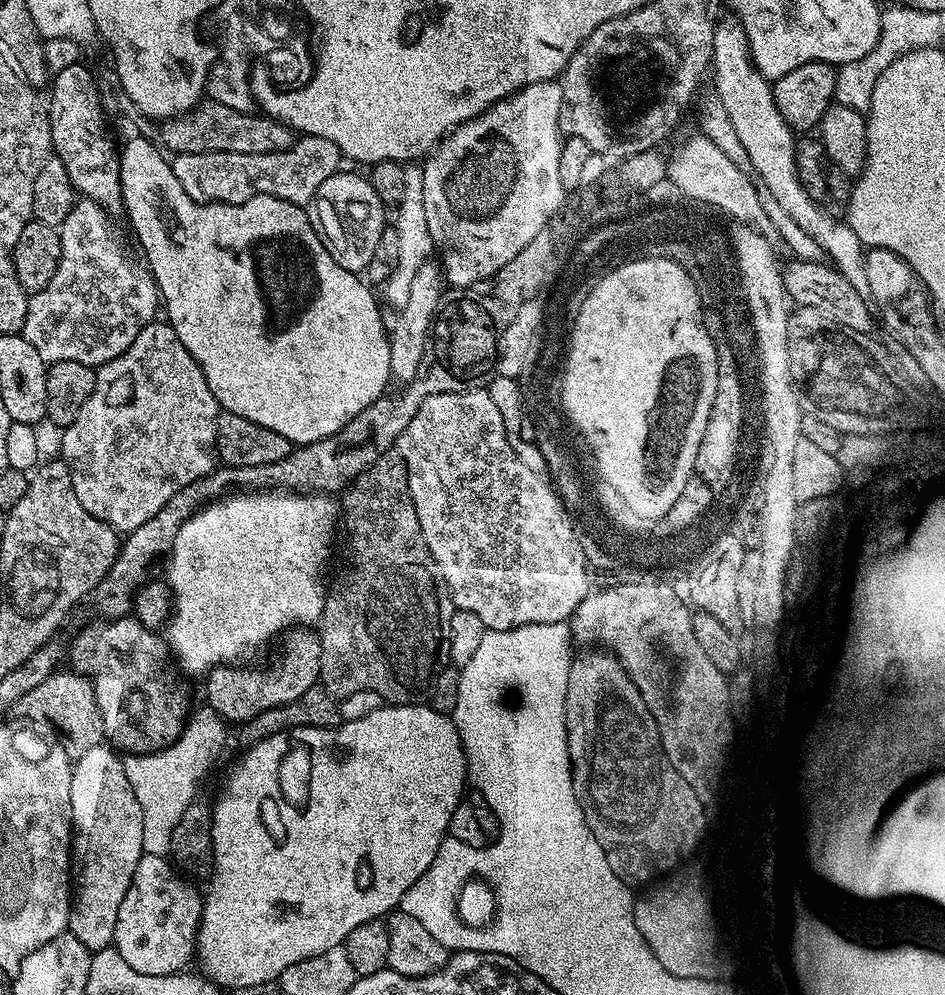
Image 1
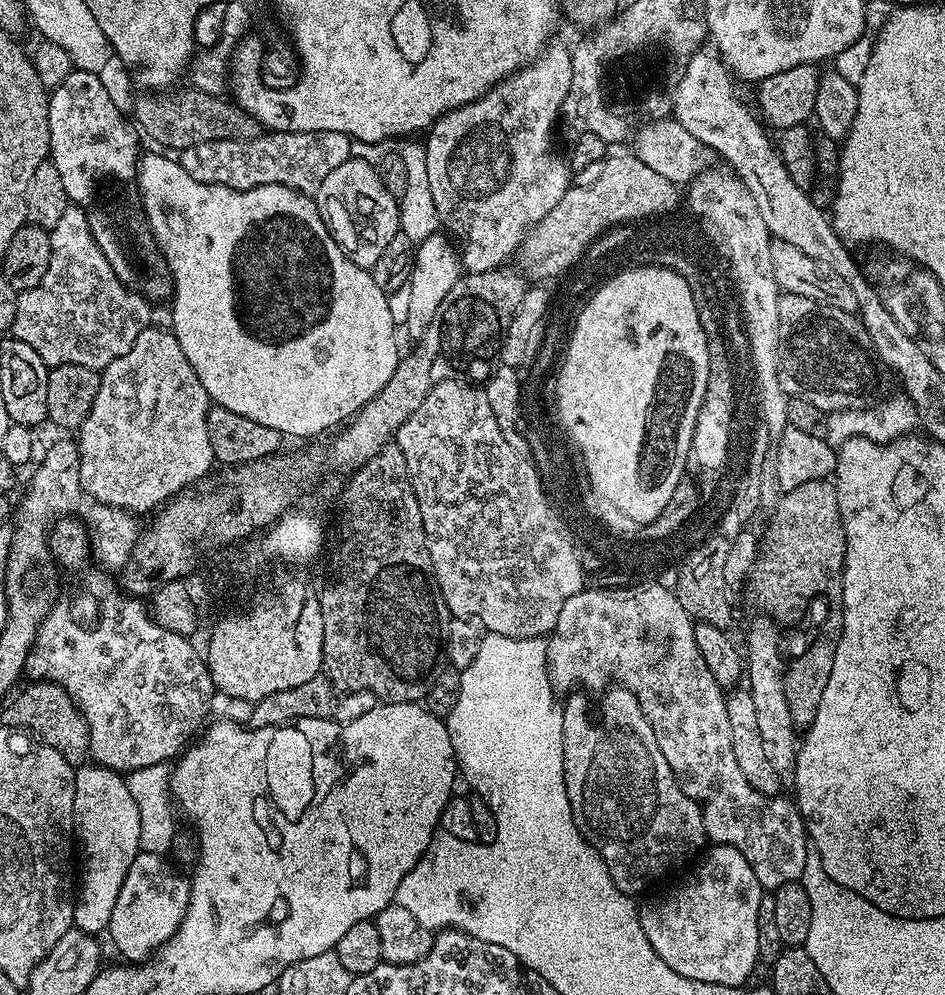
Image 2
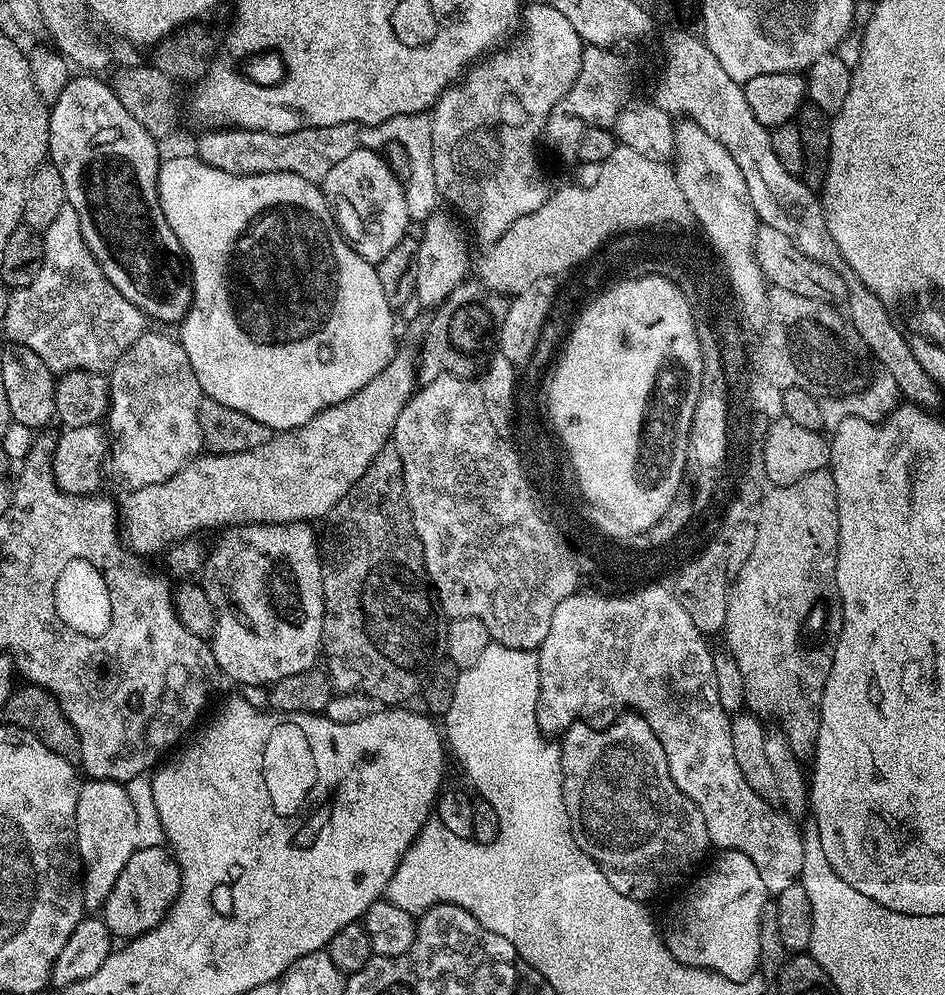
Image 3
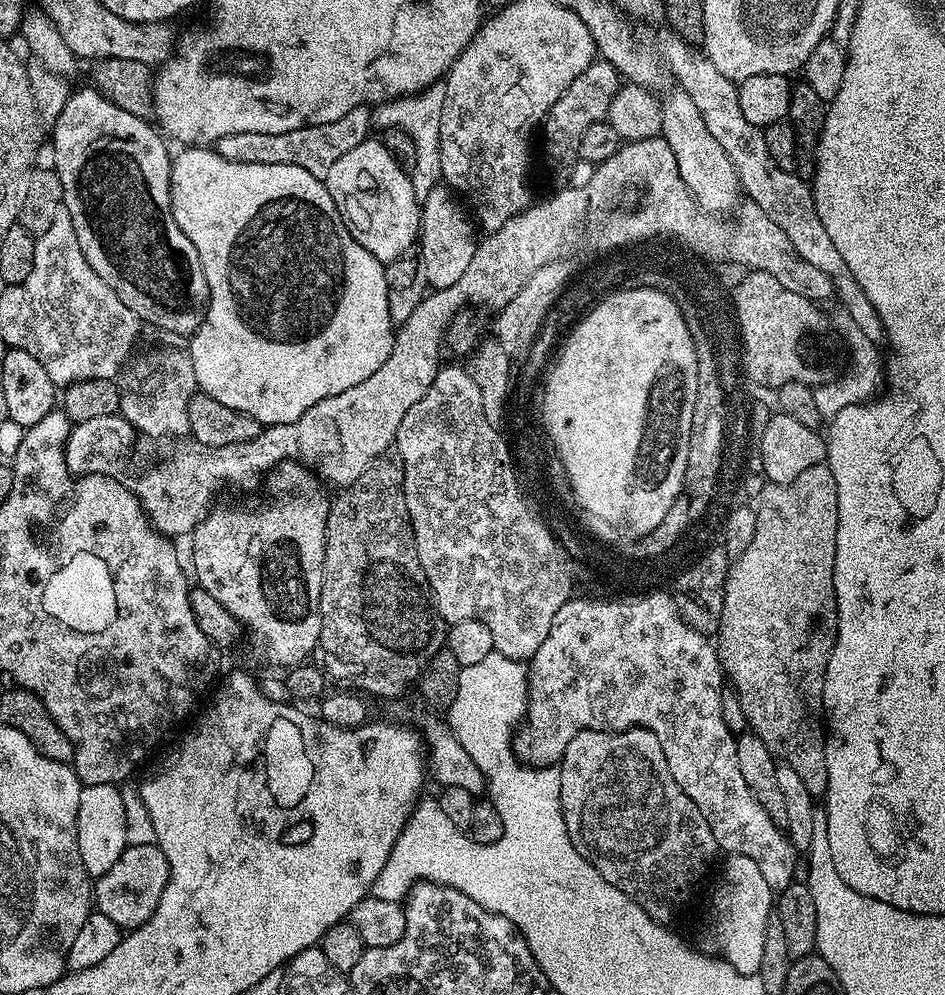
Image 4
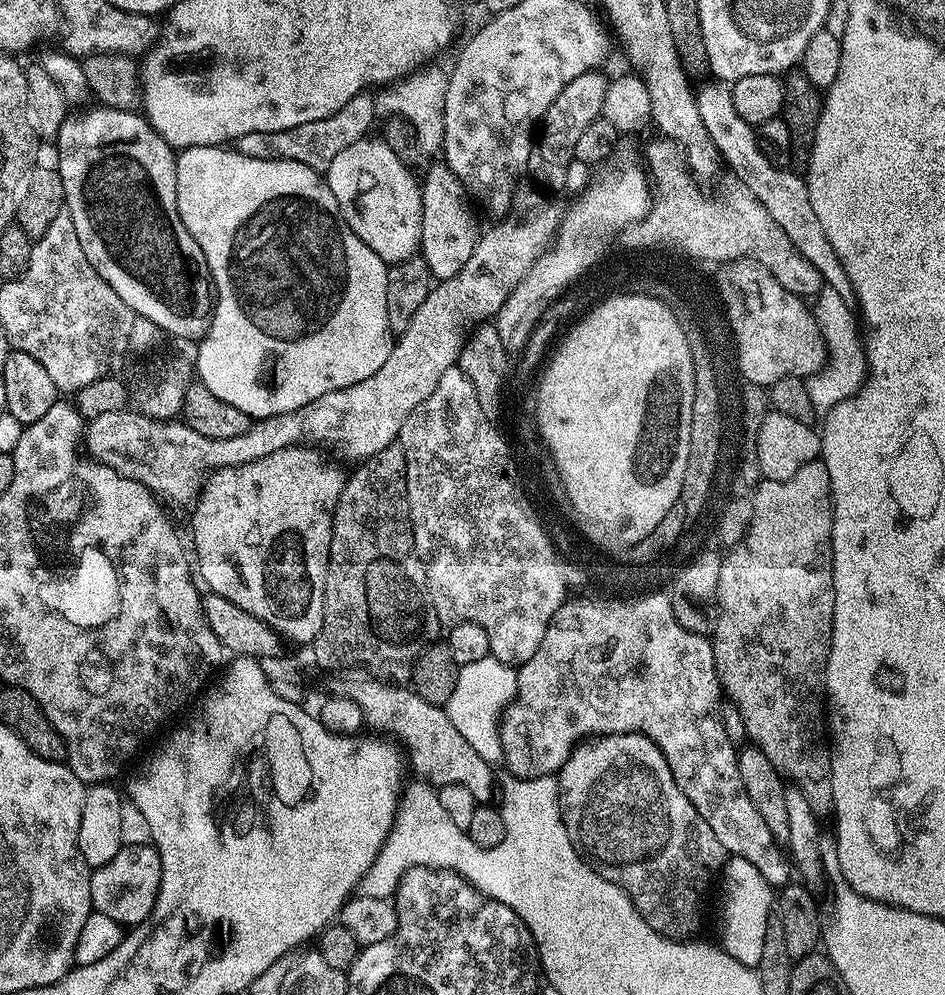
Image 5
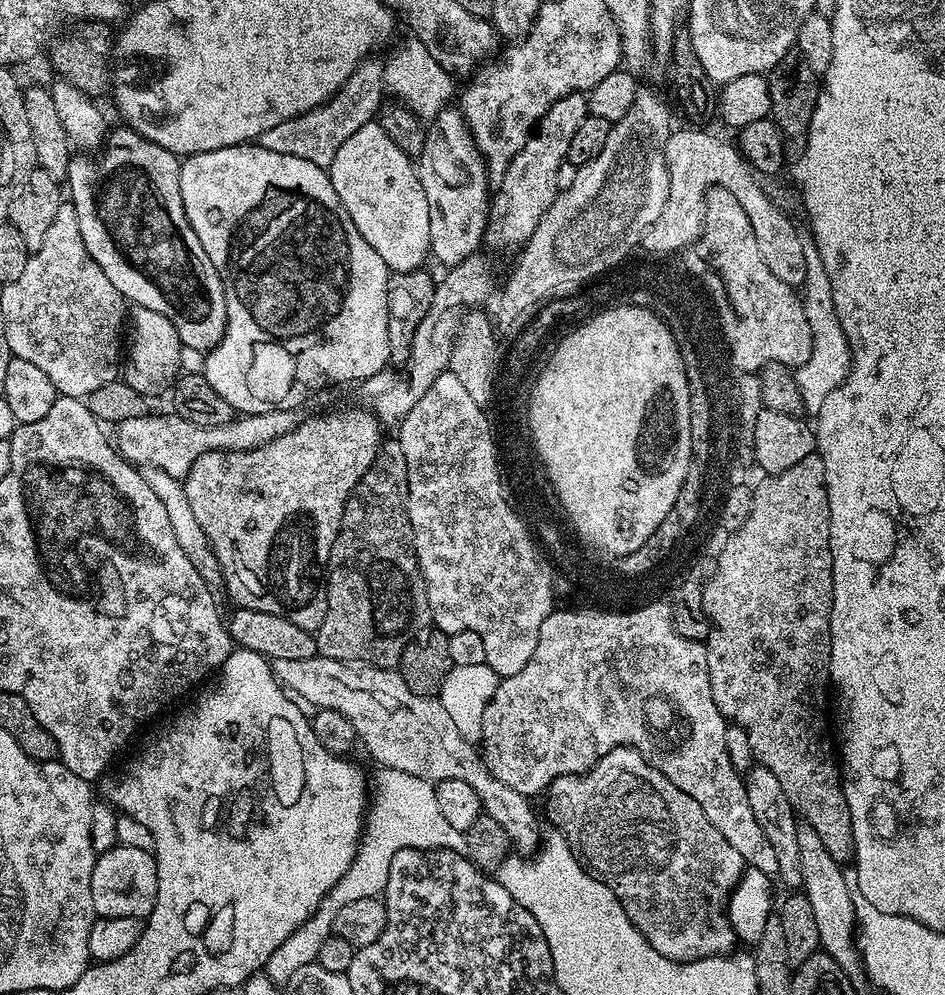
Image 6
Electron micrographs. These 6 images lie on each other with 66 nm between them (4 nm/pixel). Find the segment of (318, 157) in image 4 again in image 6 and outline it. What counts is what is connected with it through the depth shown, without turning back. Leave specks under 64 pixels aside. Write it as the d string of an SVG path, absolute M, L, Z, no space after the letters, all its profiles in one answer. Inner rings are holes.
M376 58L362 61L354 74L346 78L346 82L339 88L325 104L319 104L314 110L296 116L293 120L278 122L278 126L270 126L260 136L259 143L266 150L274 150L278 154L294 154L294 158L306 158L306 162L314 162L322 169L327 169L334 162L334 154L338 154L342 142L362 130L362 126L373 123L377 119L382 101L385 99L383 63Z

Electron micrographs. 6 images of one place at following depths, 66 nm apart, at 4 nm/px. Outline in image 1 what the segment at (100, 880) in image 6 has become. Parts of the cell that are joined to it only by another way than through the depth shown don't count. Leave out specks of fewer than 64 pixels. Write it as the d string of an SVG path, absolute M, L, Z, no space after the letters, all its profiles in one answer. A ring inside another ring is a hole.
M141 856L134 870L134 878L130 878L130 890L126 890L122 906L118 906L118 922L114 926L112 939L112 944L122 954L127 965L132 966L138 974L170 975L185 971L191 960L193 963L196 932L200 929L200 915L204 909L204 902L201 893L196 893L187 882L189 883L165 857Z

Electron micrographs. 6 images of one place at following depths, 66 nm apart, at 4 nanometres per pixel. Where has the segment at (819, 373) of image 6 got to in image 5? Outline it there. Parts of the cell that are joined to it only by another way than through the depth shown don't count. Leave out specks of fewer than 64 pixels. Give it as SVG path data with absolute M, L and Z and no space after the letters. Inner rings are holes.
M824 286L811 305L812 316L819 328L824 328L833 354L833 361L827 372L822 371L820 376L815 376L808 389L810 402L814 402L816 411L820 414L827 414L838 402L853 396L863 386L868 374L868 359L864 356L862 334L854 319L853 309L852 312L848 309L848 303L845 296L838 294L838 290Z

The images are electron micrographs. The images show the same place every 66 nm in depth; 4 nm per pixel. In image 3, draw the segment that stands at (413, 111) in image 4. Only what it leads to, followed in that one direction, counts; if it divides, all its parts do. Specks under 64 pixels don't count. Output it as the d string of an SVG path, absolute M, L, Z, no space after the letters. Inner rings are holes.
M419 112L395 116L381 124L373 124L360 128L360 147L383 150L390 142L398 142L410 157L410 178L403 180L406 194L406 210L409 221L423 222L429 220L441 207L440 191L434 182L434 146L432 145L432 117Z

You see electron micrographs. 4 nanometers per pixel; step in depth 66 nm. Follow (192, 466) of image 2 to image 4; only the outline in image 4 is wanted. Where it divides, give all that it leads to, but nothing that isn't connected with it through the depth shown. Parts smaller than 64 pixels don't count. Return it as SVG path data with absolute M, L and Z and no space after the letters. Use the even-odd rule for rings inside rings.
M183 347L152 348L149 352L133 355L118 380L120 390L119 415L132 423L132 427L148 436L180 436L189 431L187 406L198 391L194 362Z

